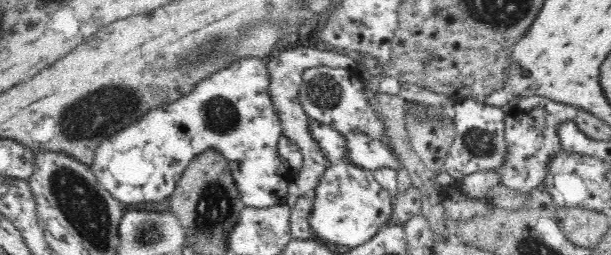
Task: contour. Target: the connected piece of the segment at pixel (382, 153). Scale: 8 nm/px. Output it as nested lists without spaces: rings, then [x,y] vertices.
[[[350,132],[346,138],[346,162],[352,166],[374,171],[376,169],[400,169],[401,161],[397,151],[388,142],[370,138],[362,132]]]

